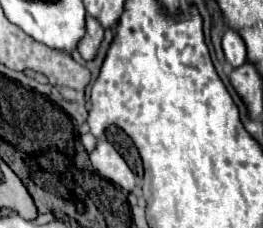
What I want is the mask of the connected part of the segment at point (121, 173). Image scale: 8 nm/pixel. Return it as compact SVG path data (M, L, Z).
M99 141L95 151L89 153L89 159L101 177L117 183L125 191L135 189L135 185L137 185L135 173L129 169L125 159L115 151L115 147L109 141Z

